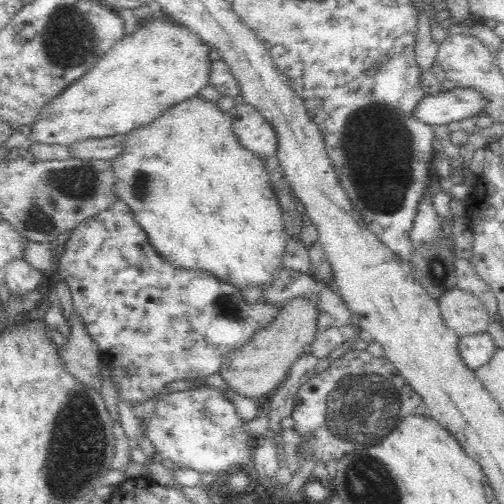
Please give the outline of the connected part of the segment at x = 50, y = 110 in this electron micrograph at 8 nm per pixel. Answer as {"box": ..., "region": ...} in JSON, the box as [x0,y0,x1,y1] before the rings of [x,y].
{"box":[29,13,214,146],"region":[[[155,13],[141,21],[131,35],[120,38],[84,76],[45,104],[39,117],[30,125],[29,139],[33,144],[70,146],[78,140],[124,135],[142,128],[159,118],[170,106],[198,95],[199,90],[207,85],[212,62],[208,54],[211,50],[214,48],[204,44],[188,27],[172,23],[168,18]]]}

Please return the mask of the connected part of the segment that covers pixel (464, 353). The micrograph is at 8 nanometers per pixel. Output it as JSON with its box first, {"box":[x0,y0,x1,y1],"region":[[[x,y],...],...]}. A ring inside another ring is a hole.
{"box":[459,332,497,371],"region":[[[487,332],[480,334],[470,334],[459,338],[459,350],[462,361],[466,367],[476,371],[484,364],[487,364],[497,352],[494,341]]]}

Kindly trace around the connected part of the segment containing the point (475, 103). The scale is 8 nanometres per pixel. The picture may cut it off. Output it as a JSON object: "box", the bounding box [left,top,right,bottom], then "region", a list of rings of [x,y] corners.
{"box":[413,88,485,126],"region":[[[476,88],[441,90],[436,95],[424,95],[413,117],[430,126],[449,124],[483,114],[485,98]]]}

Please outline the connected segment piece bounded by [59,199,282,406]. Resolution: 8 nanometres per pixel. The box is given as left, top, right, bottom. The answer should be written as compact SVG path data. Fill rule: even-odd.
M120 199L114 200L114 204L110 204L110 208L107 208L106 211L89 218L89 220L86 220L76 229L72 230L72 234L70 234L68 241L59 253L60 278L70 289L72 303L74 303L74 312L81 318L87 333L95 342L97 351L100 354L100 361L113 368L113 376L115 376L116 382L118 382L121 399L126 404L132 406L141 403L143 400L158 398L166 392L166 384L170 384L174 380L195 380L197 378L204 378L209 374L219 373L224 357L244 346L261 328L267 327L275 319L274 315L282 306L282 304L270 305L262 303L261 300L253 304L246 303L244 291L236 289L228 281L217 280L208 275L207 272L197 269L178 269L178 267L174 267L170 262L164 261L154 251L154 247L152 247L148 236L142 231L140 225L136 223L132 209Z

